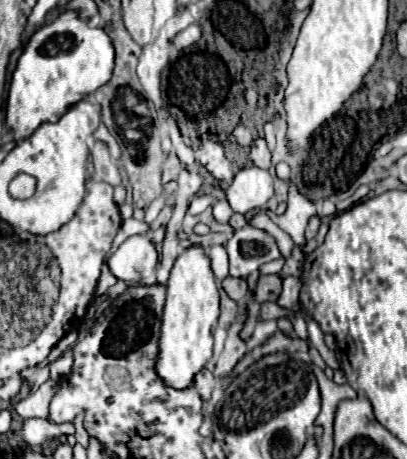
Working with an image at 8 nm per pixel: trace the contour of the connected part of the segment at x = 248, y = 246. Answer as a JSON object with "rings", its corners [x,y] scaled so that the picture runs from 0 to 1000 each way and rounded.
{"rings":[[[622,492],[577,501],[553,540],[563,553],[563,601],[577,606],[607,606],[631,593],[641,575],[690,562],[676,519]]]}

